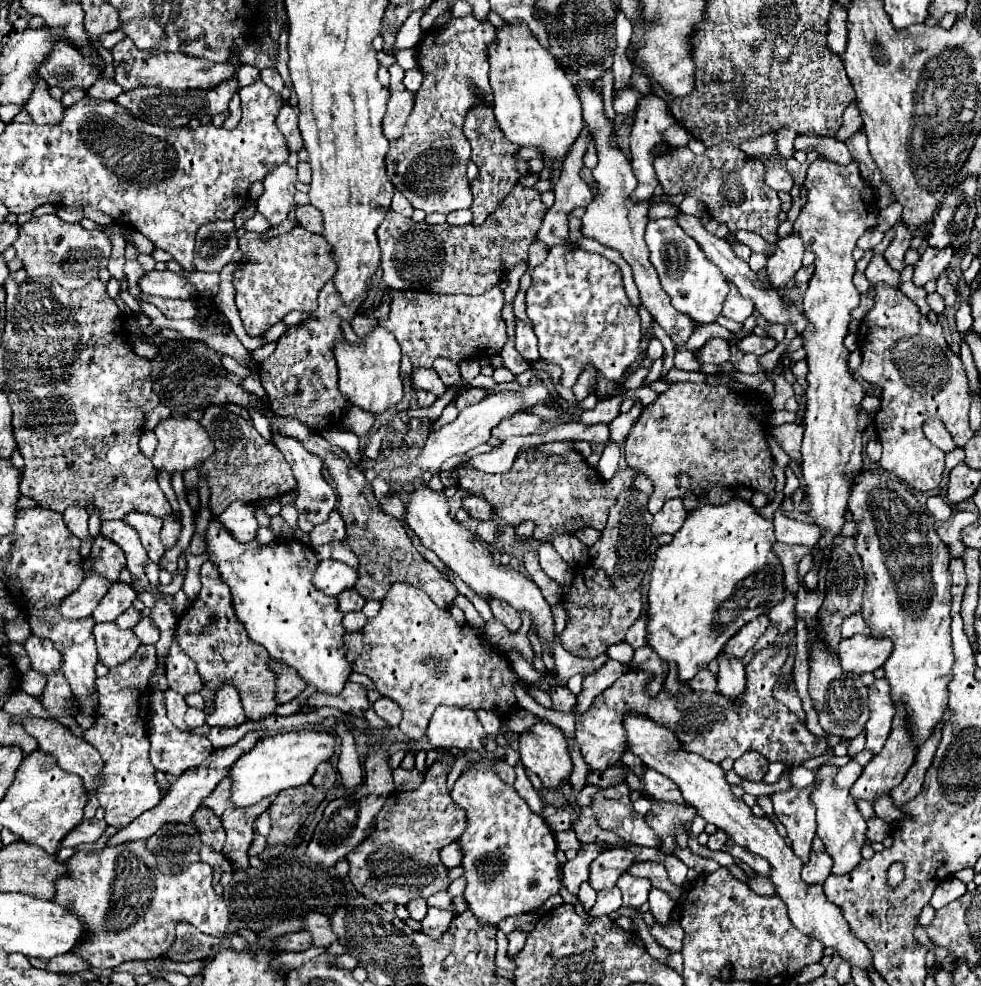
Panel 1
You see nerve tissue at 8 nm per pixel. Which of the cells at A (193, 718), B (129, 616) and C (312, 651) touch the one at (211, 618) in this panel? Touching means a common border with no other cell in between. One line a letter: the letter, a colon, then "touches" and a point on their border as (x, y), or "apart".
A: apart
B: apart
C: touches (234, 610)

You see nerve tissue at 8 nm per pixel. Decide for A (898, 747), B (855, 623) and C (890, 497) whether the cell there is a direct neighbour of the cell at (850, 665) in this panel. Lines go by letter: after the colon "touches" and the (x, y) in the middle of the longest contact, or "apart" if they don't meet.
A: apart
B: touches (856, 634)
C: touches (888, 639)

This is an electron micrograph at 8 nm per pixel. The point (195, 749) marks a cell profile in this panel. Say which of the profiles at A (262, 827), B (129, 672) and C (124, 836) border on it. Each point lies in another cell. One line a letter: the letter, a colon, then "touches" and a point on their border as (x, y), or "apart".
A: apart
B: touches (149, 749)
C: touches (195, 767)

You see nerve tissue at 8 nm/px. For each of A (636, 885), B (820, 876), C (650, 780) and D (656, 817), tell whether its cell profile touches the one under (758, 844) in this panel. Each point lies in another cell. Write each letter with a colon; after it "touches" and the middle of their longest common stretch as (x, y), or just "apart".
A: apart
B: touches (805, 881)
C: touches (668, 779)
D: touches (692, 805)

